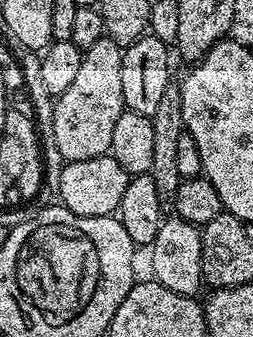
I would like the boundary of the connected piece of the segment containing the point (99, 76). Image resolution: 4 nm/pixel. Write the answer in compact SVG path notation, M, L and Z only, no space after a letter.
M109 36L82 53L82 64L70 88L55 99L52 108L54 144L62 152L65 162L94 160L94 156L108 153L114 124L126 109L122 96L122 56L124 51Z

